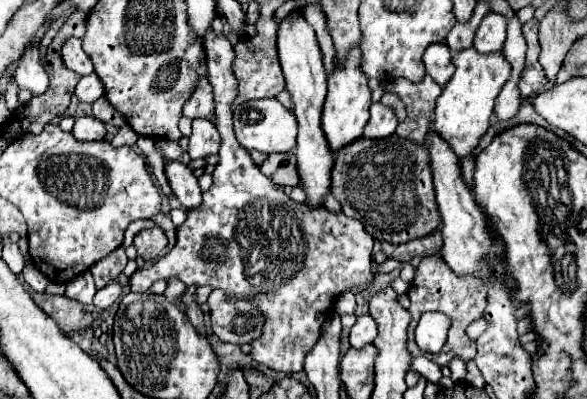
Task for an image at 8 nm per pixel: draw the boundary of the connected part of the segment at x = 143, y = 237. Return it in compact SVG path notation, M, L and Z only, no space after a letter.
M159 226L151 228L151 230L141 230L137 236L135 236L135 248L137 248L137 254L145 260L145 262L151 262L155 260L163 248L167 246L167 238L163 234L163 230Z

